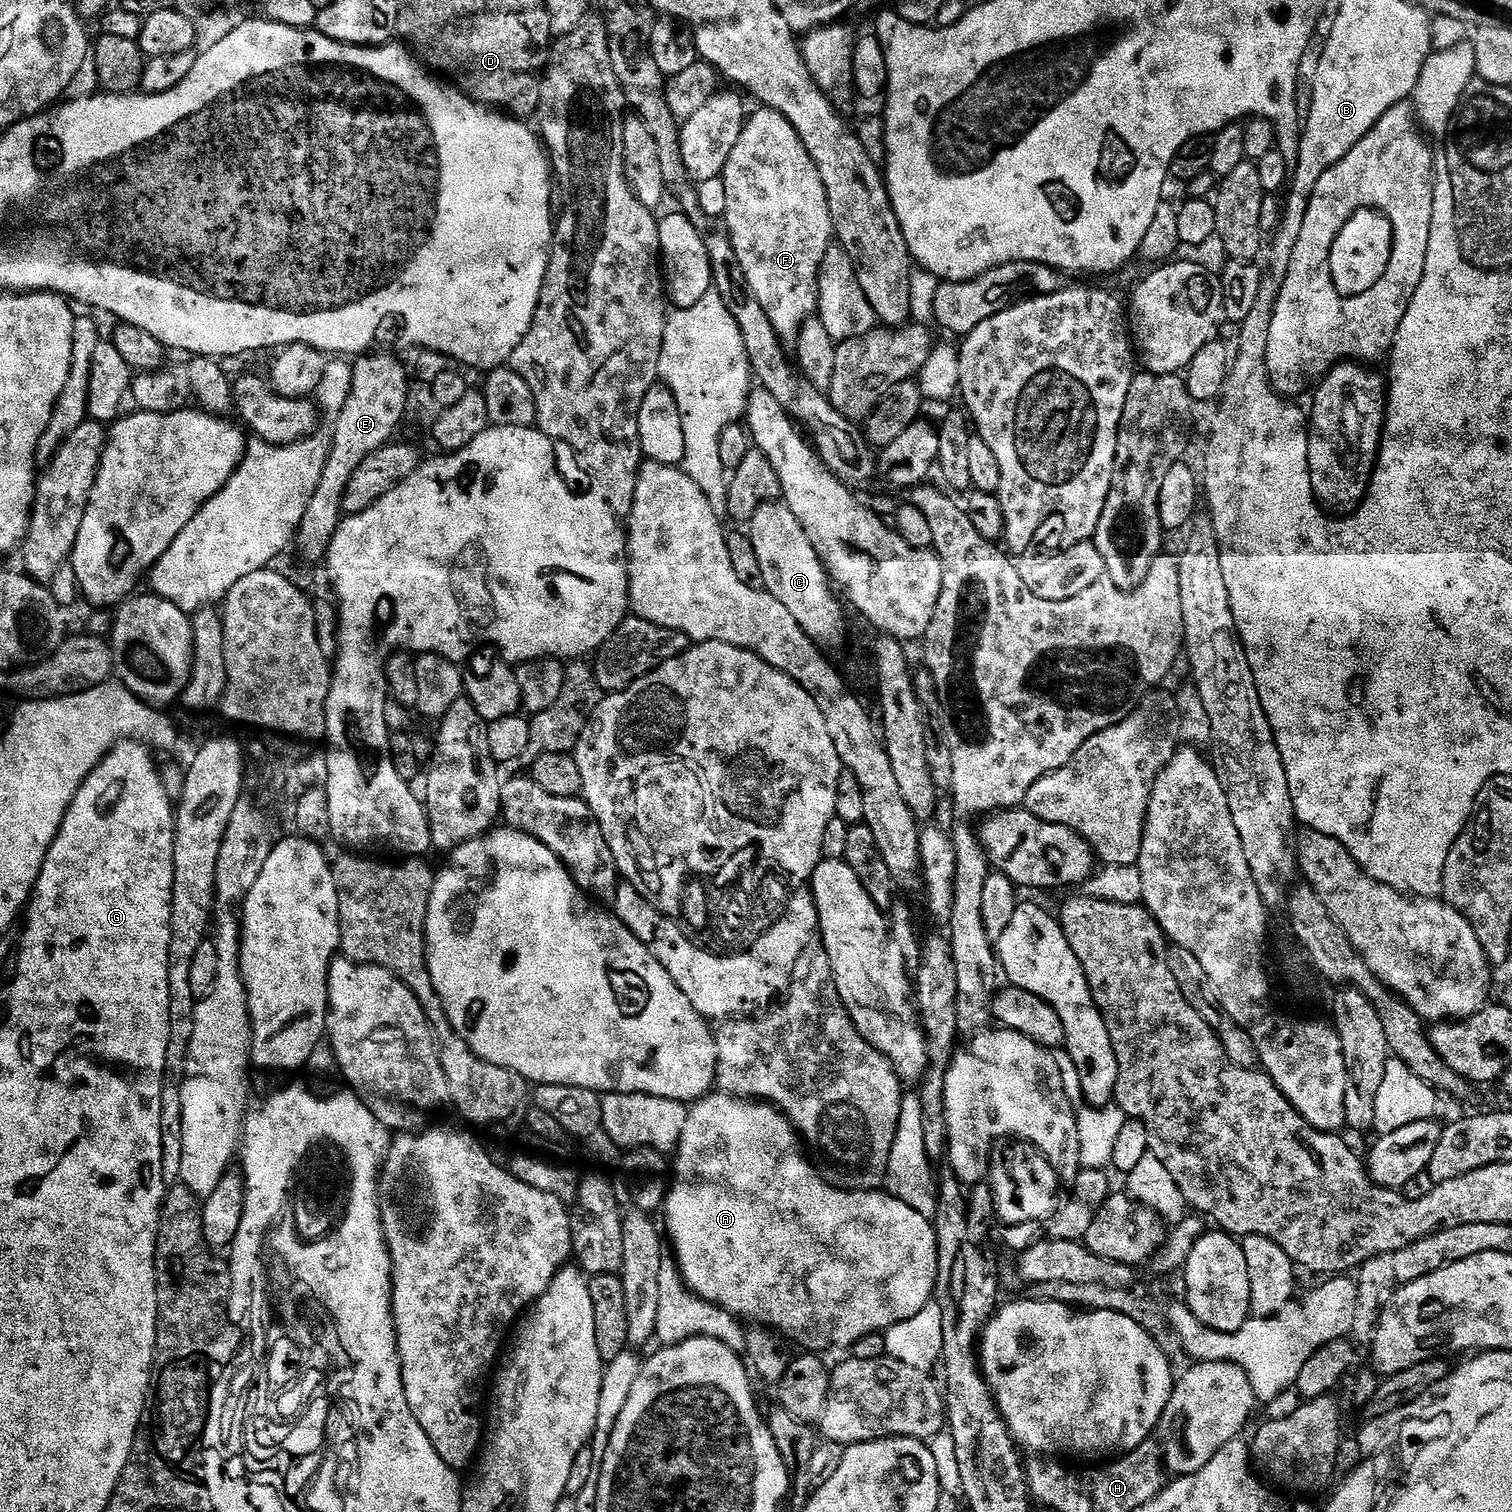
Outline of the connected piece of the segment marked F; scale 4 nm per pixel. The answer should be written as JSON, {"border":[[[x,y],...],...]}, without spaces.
{"border":[[[763,106],[757,107],[757,112],[747,117],[744,122],[742,134],[738,134],[738,142],[734,142],[734,150],[728,152],[726,158],[726,166],[722,173],[722,179],[726,186],[726,210],[722,217],[722,223],[725,224],[726,235],[728,240],[734,246],[734,254],[738,254],[738,266],[744,275],[744,283],[748,289],[754,294],[754,298],[758,298],[759,305],[766,312],[766,318],[770,320],[777,335],[781,341],[795,341],[796,336],[800,332],[800,327],[804,325],[805,320],[809,319],[816,311],[816,294],[818,282],[818,270],[820,269],[820,259],[822,254],[833,243],[834,233],[832,230],[832,219],[830,218],[830,206],[826,198],[826,188],[822,186],[822,176],[818,174],[818,168],[814,166],[814,162],[810,158],[810,154],[806,150],[806,146],[802,146],[802,142],[798,138],[798,134],[794,130],[794,126],[790,126],[790,122],[782,114],[778,114],[772,108]]]}

